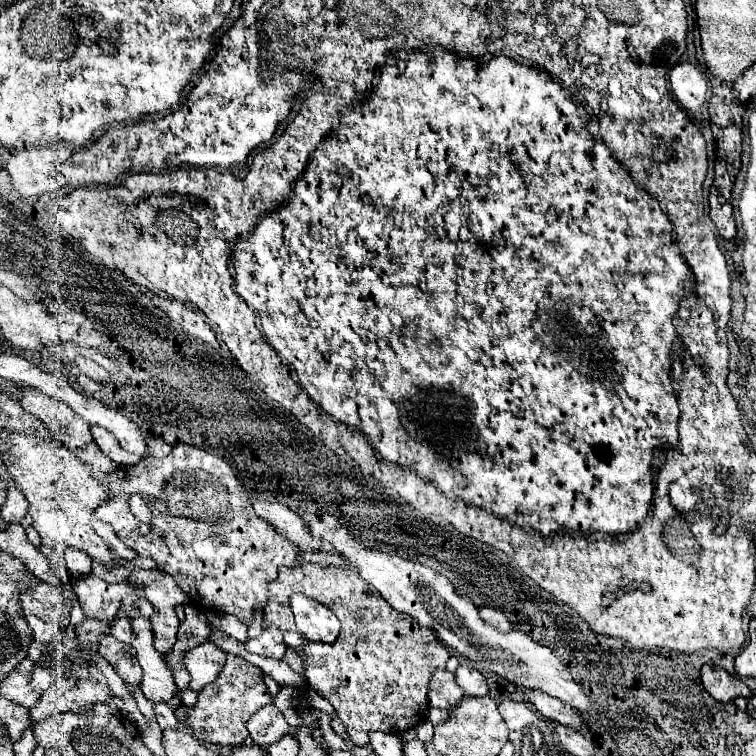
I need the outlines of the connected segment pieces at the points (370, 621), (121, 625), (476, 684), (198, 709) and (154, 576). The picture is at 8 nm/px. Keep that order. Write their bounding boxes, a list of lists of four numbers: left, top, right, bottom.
[[265,562,449,746],[111,618,133,644],[455,664,489,696],[187,654,273,746],[133,568,189,654]]

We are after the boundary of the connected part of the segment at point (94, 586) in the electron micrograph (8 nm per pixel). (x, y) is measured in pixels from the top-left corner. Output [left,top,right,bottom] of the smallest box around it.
[69,576,131,620]

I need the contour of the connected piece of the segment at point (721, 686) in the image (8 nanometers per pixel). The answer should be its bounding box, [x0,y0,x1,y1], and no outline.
[701,666,751,702]

